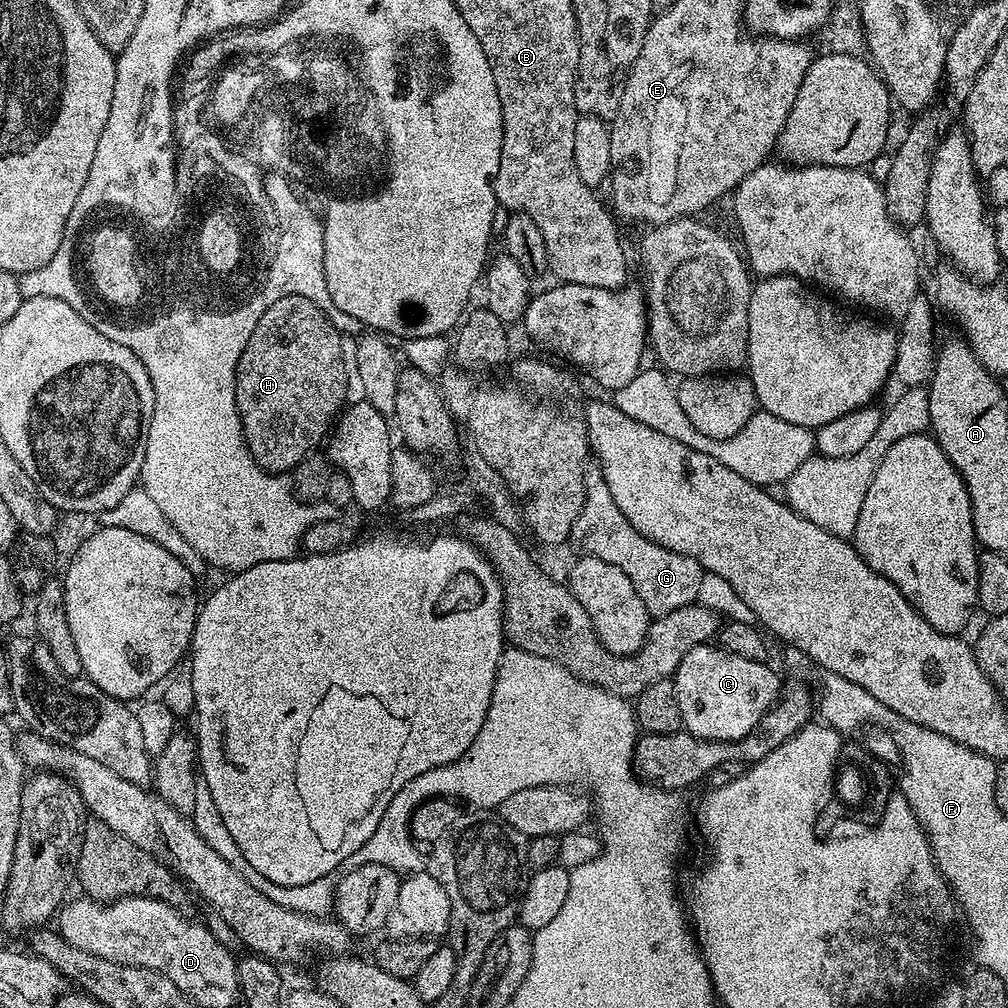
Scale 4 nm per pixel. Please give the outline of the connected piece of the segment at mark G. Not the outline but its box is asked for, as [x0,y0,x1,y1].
[571,486,704,617]

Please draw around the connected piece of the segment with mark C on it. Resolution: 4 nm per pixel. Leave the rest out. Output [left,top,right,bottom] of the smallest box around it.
[674,642,782,742]

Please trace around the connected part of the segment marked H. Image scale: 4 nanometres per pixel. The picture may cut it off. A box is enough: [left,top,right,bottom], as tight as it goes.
[236,296,350,473]

